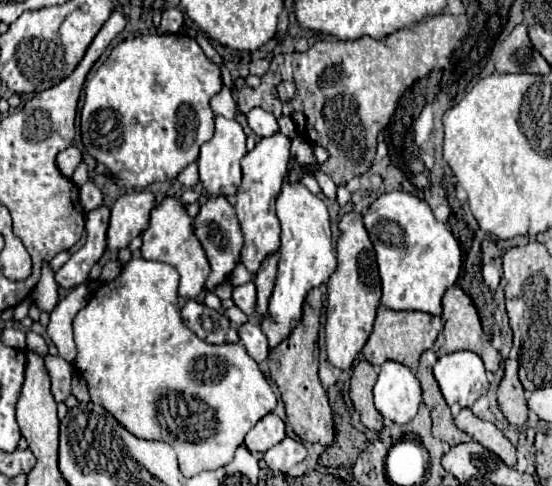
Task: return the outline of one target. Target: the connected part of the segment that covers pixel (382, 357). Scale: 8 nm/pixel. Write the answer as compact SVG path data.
M379 306L373 332L363 348L365 360L369 360L373 366L381 366L385 360L395 360L409 366L415 372L421 352L429 350L435 342L435 328L431 332L431 322L433 316L425 312L395 312L385 306Z

